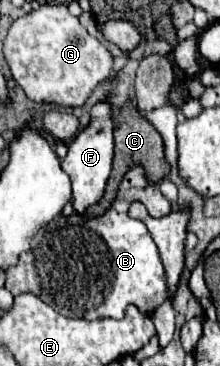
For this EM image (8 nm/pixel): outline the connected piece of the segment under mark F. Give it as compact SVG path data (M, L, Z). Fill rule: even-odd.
M100 101L90 111L90 123L74 137L74 141L68 145L68 155L62 161L62 169L68 173L72 181L74 191L74 211L86 213L86 209L100 201L106 181L110 177L112 169L112 155L114 155L114 139L112 139L112 105L106 101Z

